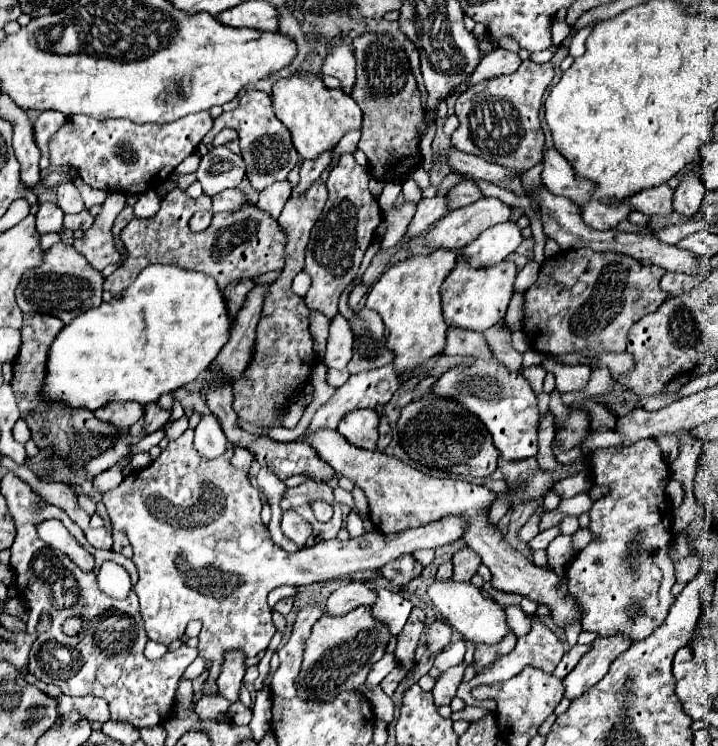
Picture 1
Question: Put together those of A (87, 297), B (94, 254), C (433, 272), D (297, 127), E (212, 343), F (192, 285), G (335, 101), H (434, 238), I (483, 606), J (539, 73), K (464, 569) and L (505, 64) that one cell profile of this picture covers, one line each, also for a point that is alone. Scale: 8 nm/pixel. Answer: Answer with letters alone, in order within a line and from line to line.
A
B
C
D G
E F
H
I
J
K
L

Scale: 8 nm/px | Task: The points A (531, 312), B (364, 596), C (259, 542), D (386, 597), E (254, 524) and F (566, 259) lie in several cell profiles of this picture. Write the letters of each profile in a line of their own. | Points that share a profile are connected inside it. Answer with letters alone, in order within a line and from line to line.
A F
B
C E
D

